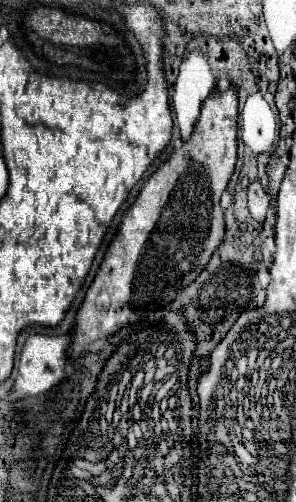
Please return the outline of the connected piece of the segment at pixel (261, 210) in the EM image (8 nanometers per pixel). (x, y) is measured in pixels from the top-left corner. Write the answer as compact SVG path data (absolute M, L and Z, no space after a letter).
M253 182L249 186L249 194L247 194L247 204L249 204L249 214L253 216L253 220L263 222L267 216L267 206L269 206L269 194L263 190L263 186L259 182Z

